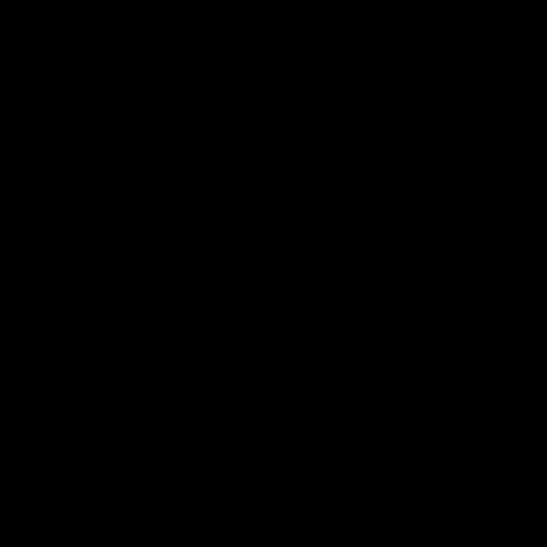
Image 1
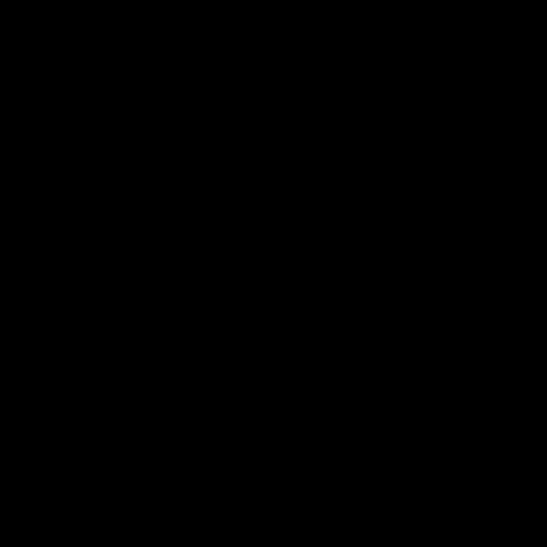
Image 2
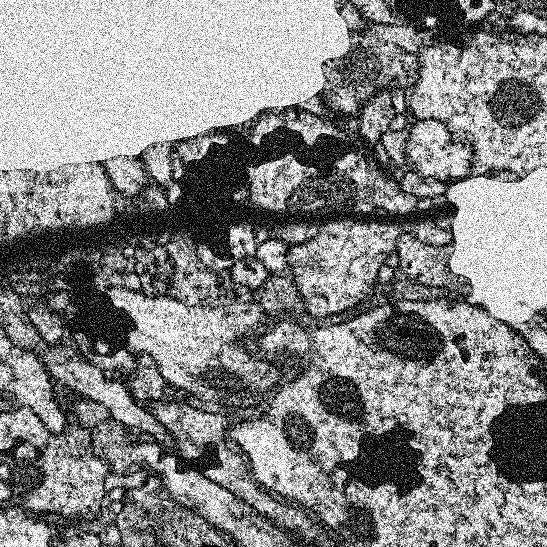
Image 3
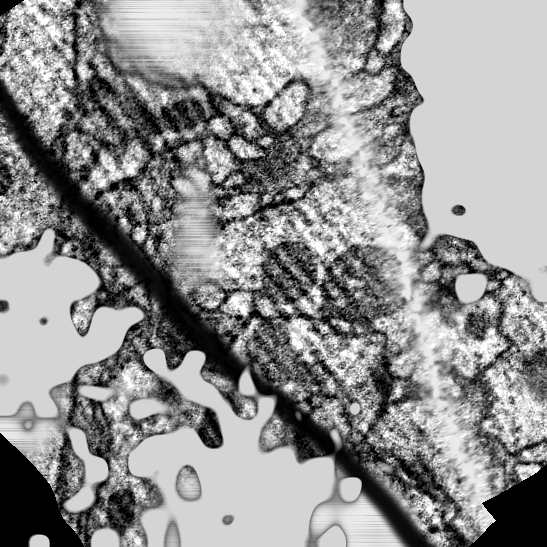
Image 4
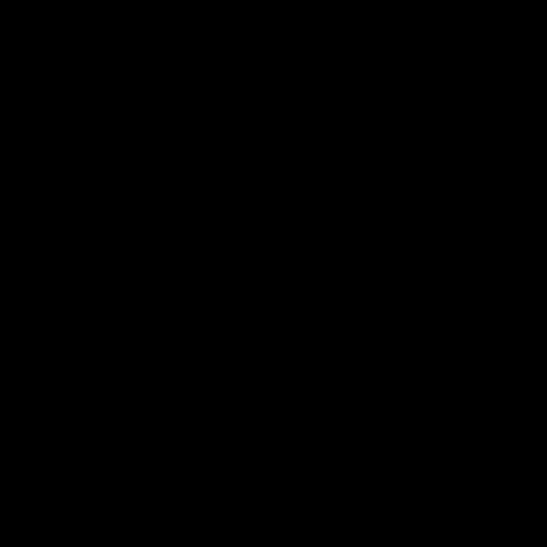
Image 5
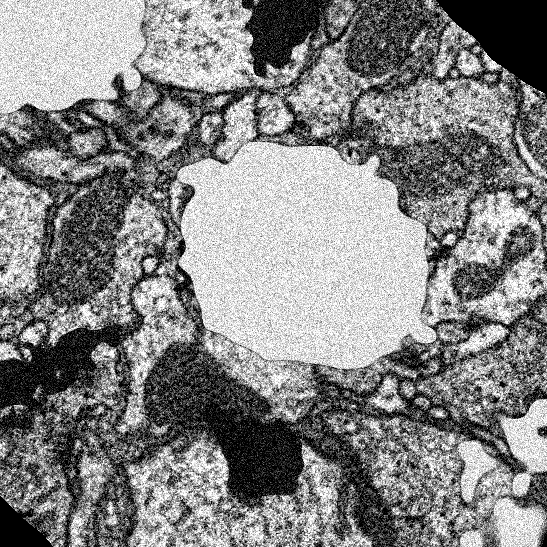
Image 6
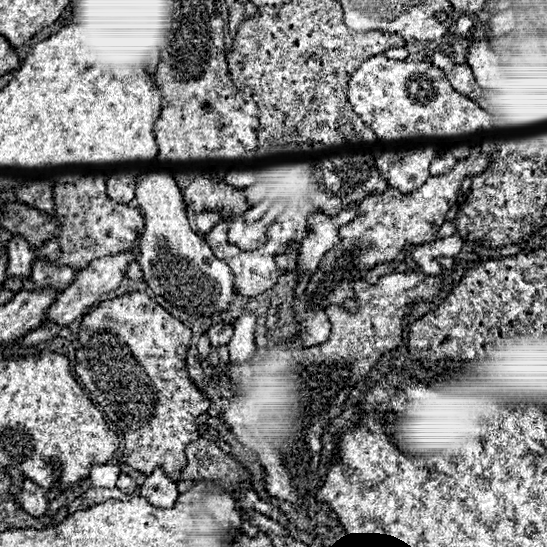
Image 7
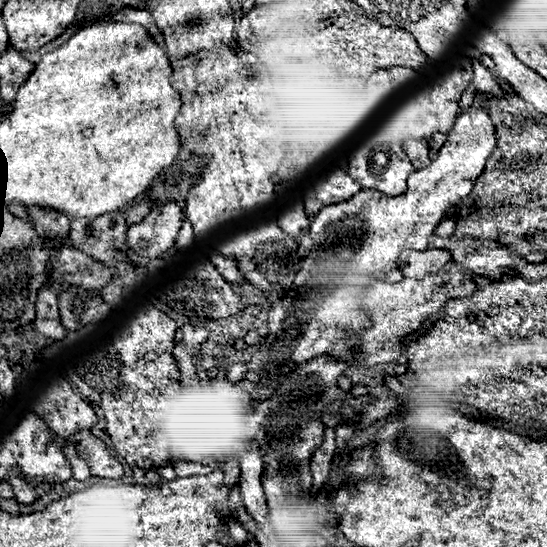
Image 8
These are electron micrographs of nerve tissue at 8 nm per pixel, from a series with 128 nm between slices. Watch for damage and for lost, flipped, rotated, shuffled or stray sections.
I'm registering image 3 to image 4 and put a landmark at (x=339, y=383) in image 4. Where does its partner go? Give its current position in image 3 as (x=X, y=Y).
(x=386, y=237)

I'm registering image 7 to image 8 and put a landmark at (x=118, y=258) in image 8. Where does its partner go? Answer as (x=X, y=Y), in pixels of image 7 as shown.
(x=93, y=208)

